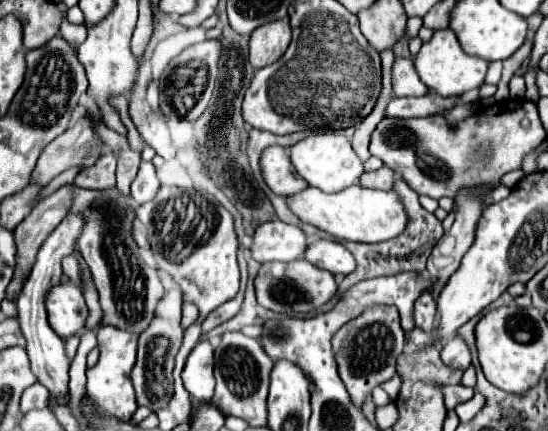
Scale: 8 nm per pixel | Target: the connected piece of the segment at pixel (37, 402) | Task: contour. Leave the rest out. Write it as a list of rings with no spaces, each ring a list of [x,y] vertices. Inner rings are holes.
[[[34,384],[28,390],[24,390],[24,394],[20,398],[20,412],[22,414],[26,414],[32,408],[44,408],[44,398],[40,394],[40,384]]]

